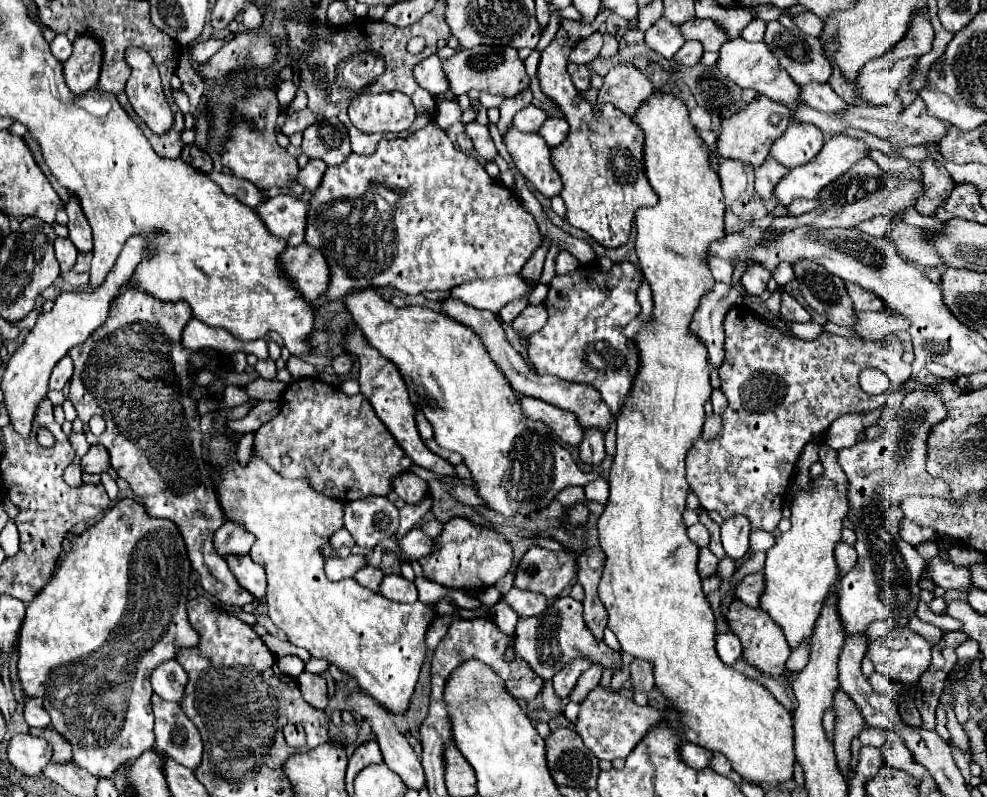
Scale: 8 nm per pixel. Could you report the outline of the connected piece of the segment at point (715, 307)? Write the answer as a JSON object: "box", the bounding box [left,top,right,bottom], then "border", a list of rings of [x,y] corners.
{"box":[689,283,741,369],"border":[[[715,283],[713,291],[707,293],[693,315],[693,321],[689,325],[689,331],[701,339],[701,343],[707,347],[709,365],[713,369],[719,369],[725,359],[723,351],[723,317],[727,309],[741,303],[739,289]]]}

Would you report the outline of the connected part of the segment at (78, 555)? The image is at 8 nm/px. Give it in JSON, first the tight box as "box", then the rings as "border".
{"box":[19,499,199,779],"border":[[[121,499],[99,521],[71,537],[57,573],[27,605],[19,641],[19,683],[27,697],[43,699],[55,731],[73,745],[75,765],[95,777],[111,779],[125,763],[155,747],[151,673],[181,649],[199,645],[199,633],[187,619],[189,575],[191,561],[179,527],[169,519],[149,517],[135,499]]]}

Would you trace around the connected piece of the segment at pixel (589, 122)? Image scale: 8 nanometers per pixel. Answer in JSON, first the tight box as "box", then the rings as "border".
{"box":[537,9,657,249],"border":[[[603,9],[591,25],[563,19],[555,39],[547,49],[543,49],[537,70],[541,91],[559,105],[571,125],[569,137],[559,147],[553,147],[553,165],[563,179],[561,197],[567,205],[567,221],[589,233],[607,249],[625,245],[633,227],[635,211],[657,203],[657,195],[643,173],[643,133],[639,133],[639,127],[615,105],[605,105],[597,119],[595,107],[577,95],[567,73],[571,49],[581,39],[595,33],[610,14],[610,10]]]}

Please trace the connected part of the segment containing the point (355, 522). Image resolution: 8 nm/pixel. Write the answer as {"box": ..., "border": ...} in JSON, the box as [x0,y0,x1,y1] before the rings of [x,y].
{"box":[345,497,399,549],"border":[[[365,497],[359,501],[345,503],[345,529],[355,537],[359,547],[373,549],[381,539],[395,537],[395,529],[399,527],[399,511],[387,497]]]}

